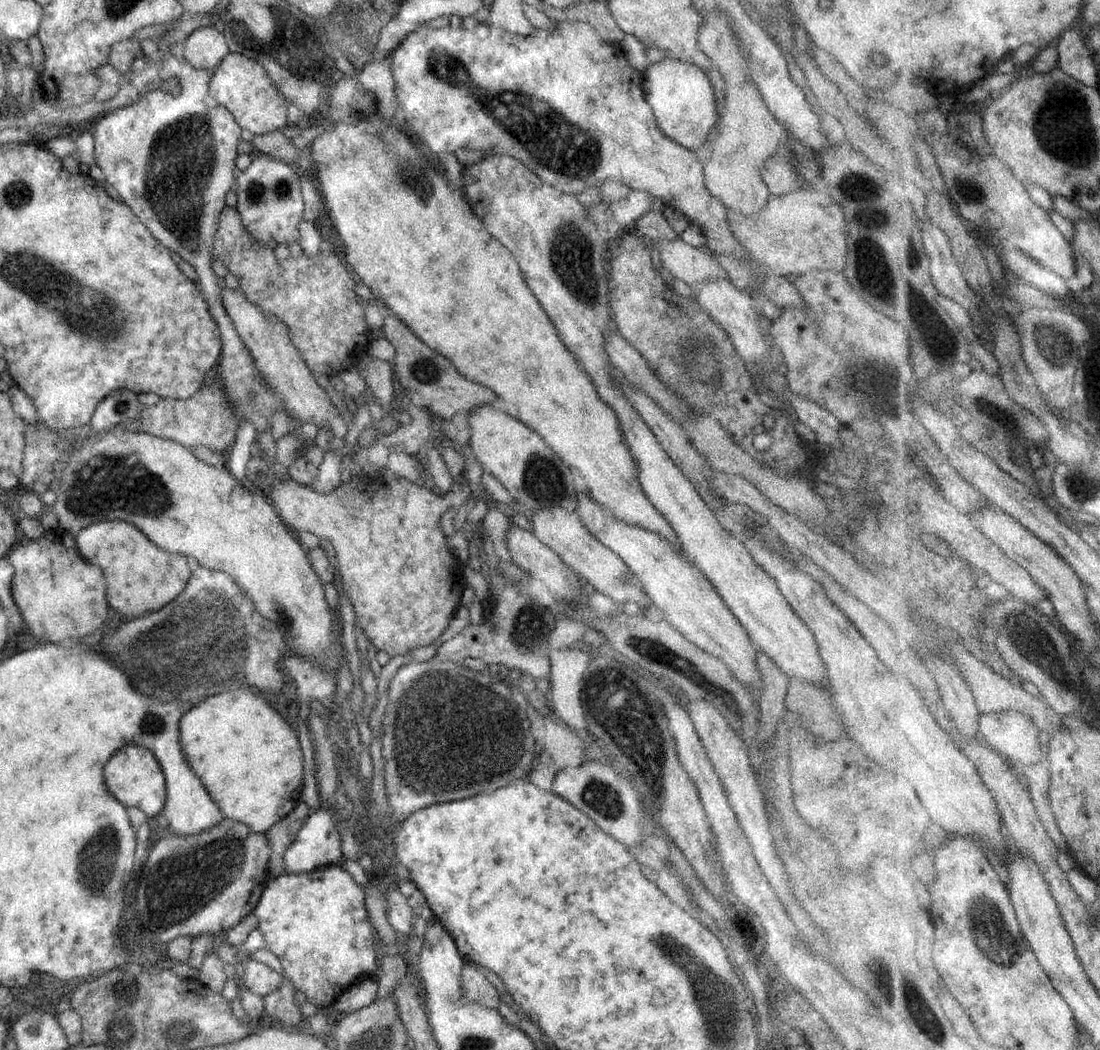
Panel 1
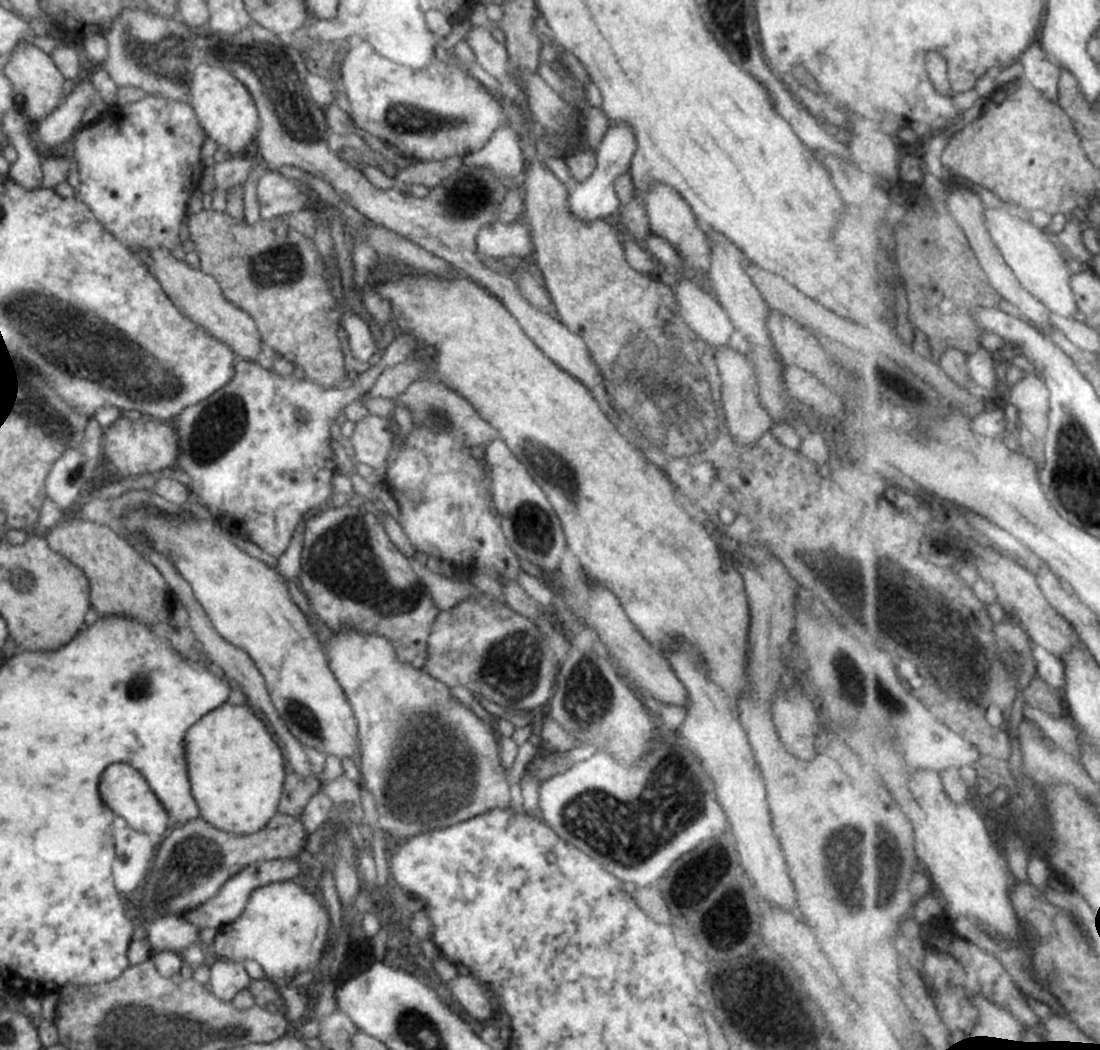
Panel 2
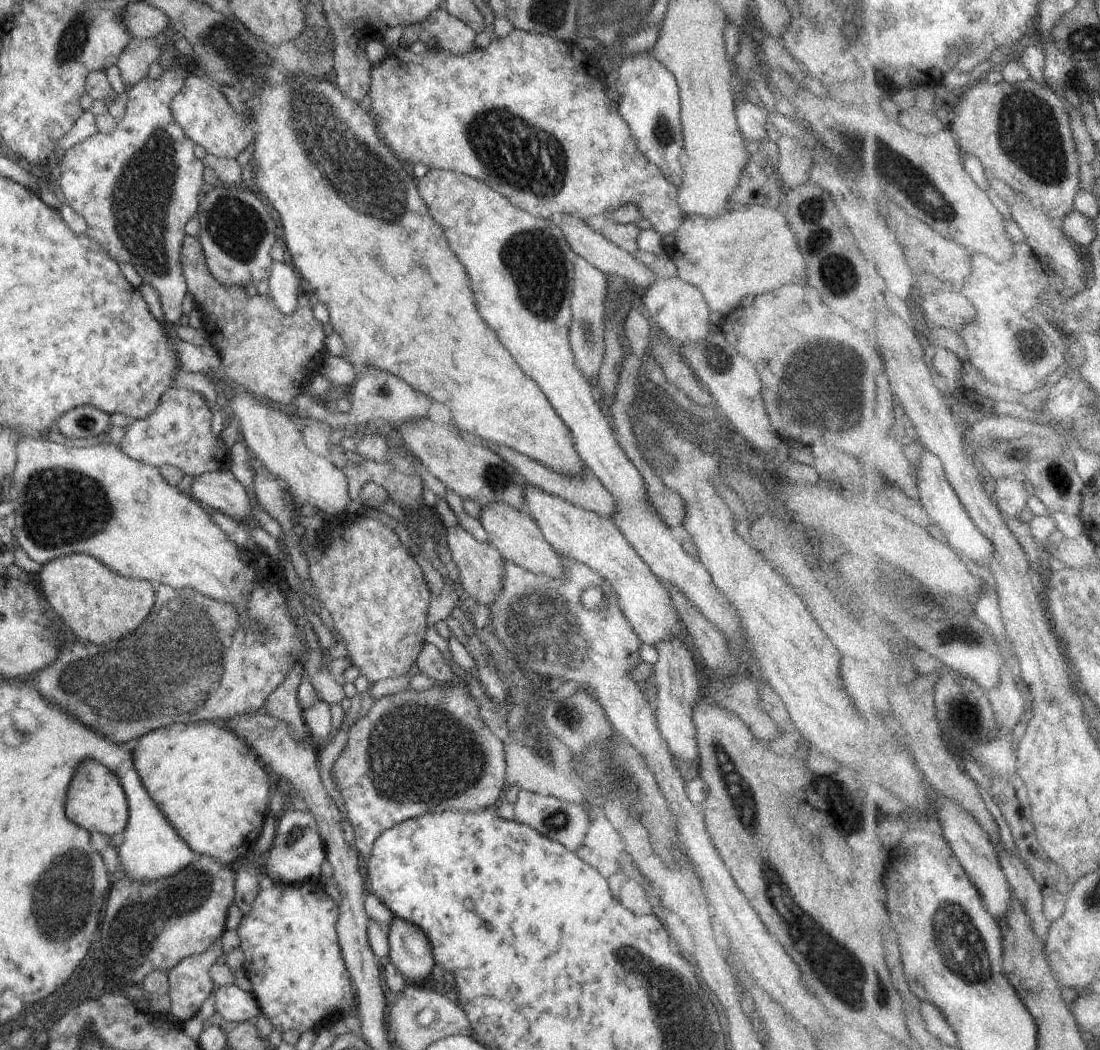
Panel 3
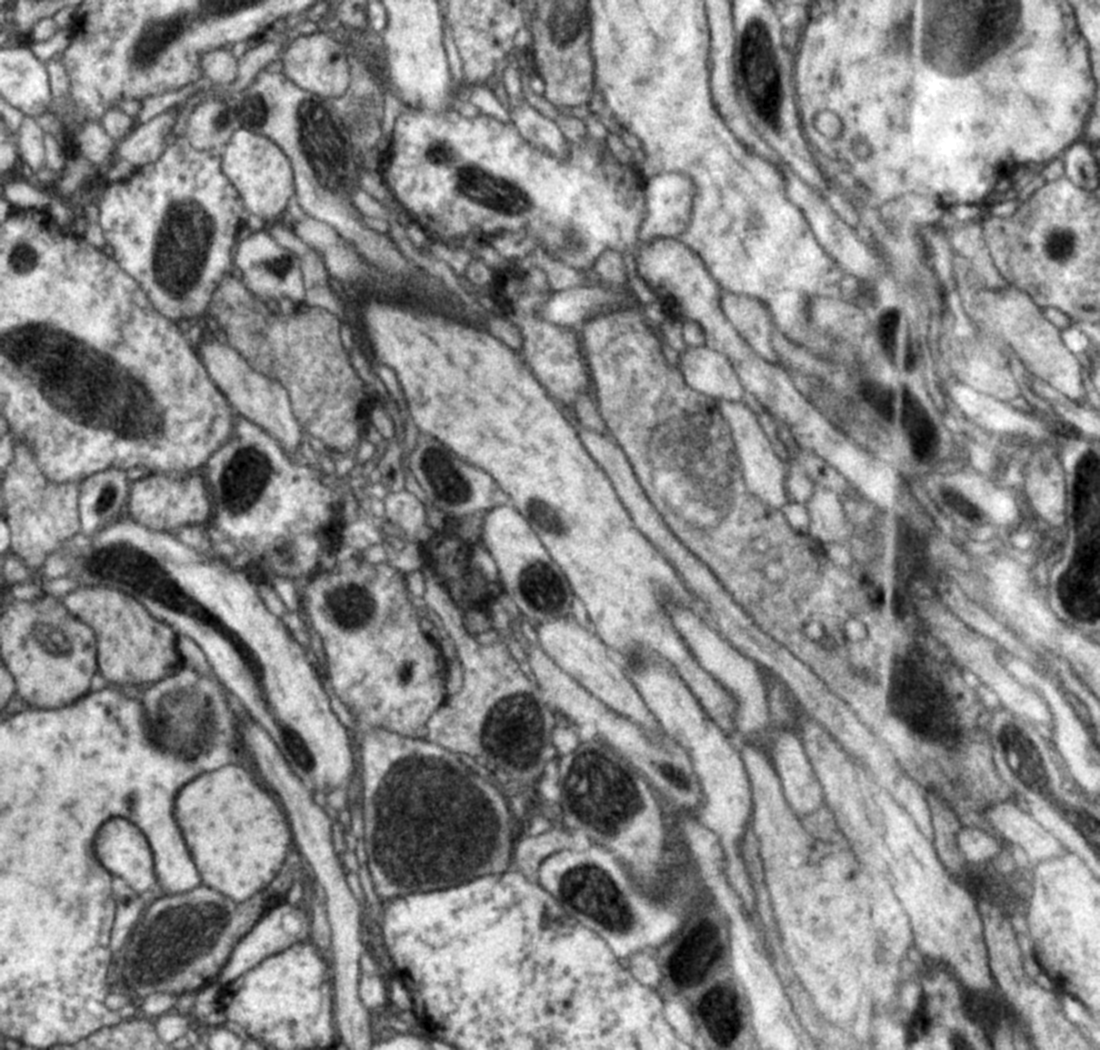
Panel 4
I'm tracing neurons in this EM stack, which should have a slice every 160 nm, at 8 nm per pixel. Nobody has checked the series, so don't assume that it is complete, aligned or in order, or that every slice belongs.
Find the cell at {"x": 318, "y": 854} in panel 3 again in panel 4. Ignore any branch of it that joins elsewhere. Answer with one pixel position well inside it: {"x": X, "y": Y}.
{"x": 268, "y": 938}

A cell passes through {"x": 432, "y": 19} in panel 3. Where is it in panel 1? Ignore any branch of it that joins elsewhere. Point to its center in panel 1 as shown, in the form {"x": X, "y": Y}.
{"x": 506, "y": 14}

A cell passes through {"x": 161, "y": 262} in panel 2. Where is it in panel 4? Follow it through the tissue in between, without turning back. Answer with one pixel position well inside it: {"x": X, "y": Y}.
{"x": 264, "y": 402}

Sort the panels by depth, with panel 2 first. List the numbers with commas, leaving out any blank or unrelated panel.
2, 4, 1, 3

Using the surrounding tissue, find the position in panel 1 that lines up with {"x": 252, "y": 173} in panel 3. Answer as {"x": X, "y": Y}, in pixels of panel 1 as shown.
{"x": 286, "y": 153}

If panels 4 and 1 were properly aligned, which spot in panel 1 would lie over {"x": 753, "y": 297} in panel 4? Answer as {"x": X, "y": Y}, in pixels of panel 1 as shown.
{"x": 754, "y": 198}

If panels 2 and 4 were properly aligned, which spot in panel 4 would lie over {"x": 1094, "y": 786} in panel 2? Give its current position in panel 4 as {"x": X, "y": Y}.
{"x": 1099, "y": 887}

